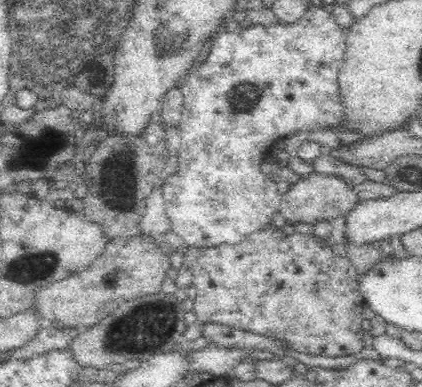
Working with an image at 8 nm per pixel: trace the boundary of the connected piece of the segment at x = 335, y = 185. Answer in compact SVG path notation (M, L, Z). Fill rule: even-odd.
M311 171L300 179L293 180L287 192L281 196L280 213L290 223L298 221L315 224L317 221L347 215L361 201L353 183L339 177L338 173Z

